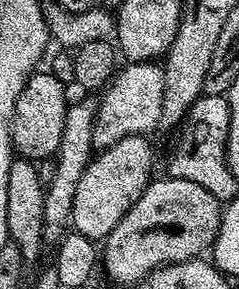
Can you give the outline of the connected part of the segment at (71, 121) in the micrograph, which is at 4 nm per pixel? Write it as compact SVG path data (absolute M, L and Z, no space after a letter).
M86 96L83 102L67 105L64 116L64 136L60 136L60 148L56 155L58 167L56 176L45 183L46 194L44 200L44 232L43 241L56 244L69 229L72 201L76 196L76 187L80 185L80 176L84 176L84 168L90 162L94 145L92 144L92 128L94 117L98 111L98 102L93 97Z

